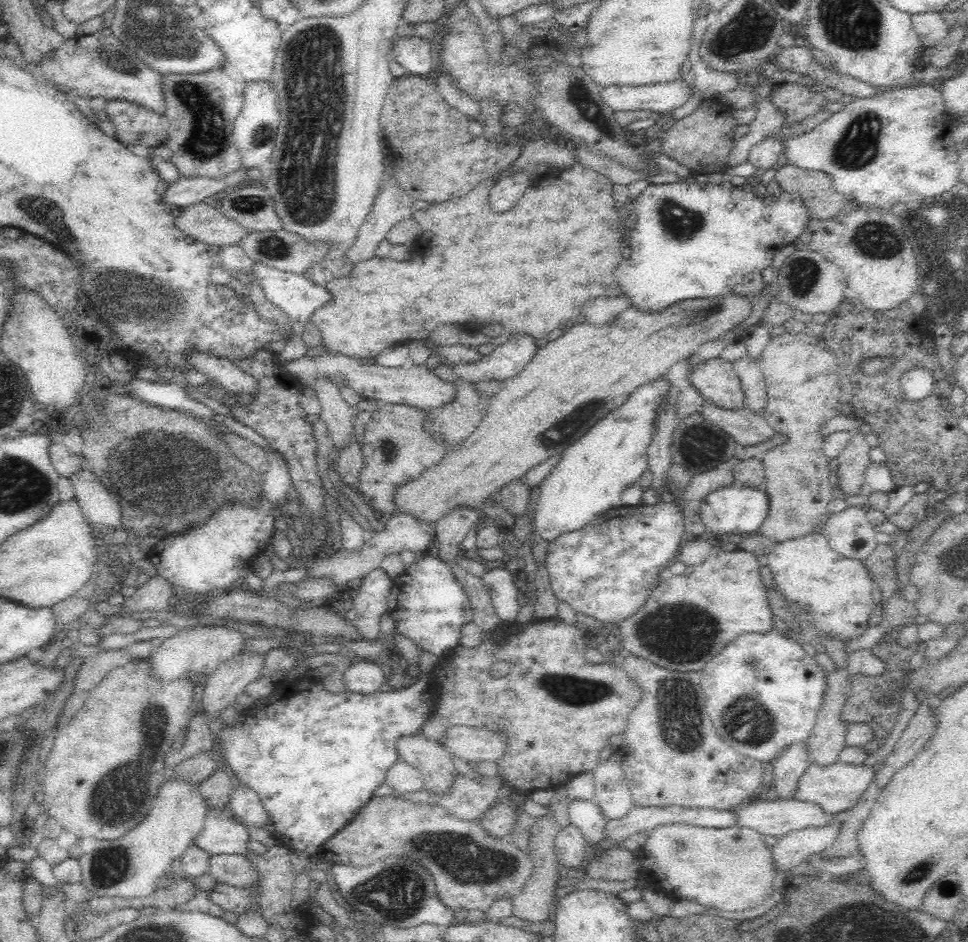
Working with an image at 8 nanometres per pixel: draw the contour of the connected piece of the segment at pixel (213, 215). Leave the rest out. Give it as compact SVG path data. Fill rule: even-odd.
M201 202L180 207L174 225L186 236L218 246L237 245L238 240L249 232L240 223L226 218L217 208Z

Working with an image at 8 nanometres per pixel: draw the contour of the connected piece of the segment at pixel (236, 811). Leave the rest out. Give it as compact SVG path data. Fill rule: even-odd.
M240 783L233 792L228 809L244 826L270 827L269 815L254 790Z

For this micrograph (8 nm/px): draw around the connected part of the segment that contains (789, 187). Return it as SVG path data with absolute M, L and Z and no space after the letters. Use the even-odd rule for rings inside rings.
M788 163L776 170L774 181L782 192L798 193L810 219L834 218L850 205L846 196L834 191L830 175L822 171L807 171Z

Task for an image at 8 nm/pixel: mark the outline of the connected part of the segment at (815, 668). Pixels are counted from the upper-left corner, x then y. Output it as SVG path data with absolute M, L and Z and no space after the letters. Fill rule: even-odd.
M778 630L767 632L766 634L760 634L752 632L752 634L744 634L744 636L738 636L738 640L730 642L720 656L714 656L714 660L710 660L710 664L706 664L706 668L702 670L702 688L703 693L706 694L706 704L708 704L708 712L712 716L711 721L720 735L720 738L736 752L749 758L758 760L762 765L770 764L773 762L786 748L789 748L791 744L805 741L812 732L816 722L816 716L818 716L818 710L820 710L820 704L822 704L822 694L824 694L824 686L826 686L826 674L818 664L816 659L812 655L808 655L800 642L793 640L792 637L784 632Z

